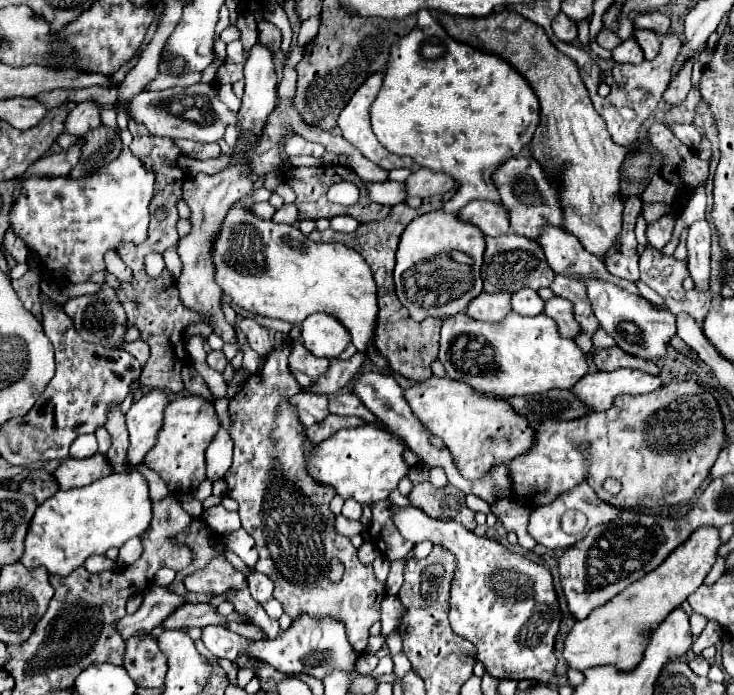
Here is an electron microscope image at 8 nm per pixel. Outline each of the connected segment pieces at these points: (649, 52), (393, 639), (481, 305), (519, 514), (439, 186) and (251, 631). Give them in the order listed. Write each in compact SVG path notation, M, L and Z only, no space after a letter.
M638 29L638 31L634 31L634 37L636 37L636 41L640 43L640 47L642 47L642 51L644 51L644 57L646 57L648 61L652 61L652 59L658 55L658 51L660 51L660 41L656 39L656 35L654 35L652 31L642 31L642 29Z
M398 628L394 629L390 635L388 635L386 644L390 650L390 657L393 657L402 651L402 638Z
M480 293L470 301L466 313L478 321L498 323L510 309L510 293Z
M502 499L496 505L492 505L492 513L504 523L506 531L514 531L518 535L518 543L524 549L534 549L536 541L530 537L526 525L528 525L528 509L526 505L518 505L512 499Z
M418 169L414 171L406 181L406 195L408 197L430 197L436 193L446 193L454 187L454 179L446 173L434 173L430 169Z
M228 621L228 625L226 625L230 631L234 631L234 633L238 633L238 635L242 635L251 640L263 640L266 639L266 634L255 625L252 624L242 624L238 623L238 621Z

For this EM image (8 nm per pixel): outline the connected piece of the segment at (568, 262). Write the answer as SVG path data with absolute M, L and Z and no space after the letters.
M554 225L544 227L538 237L538 245L544 249L548 265L558 275L580 275L580 277L590 275L590 277L598 277L598 279L616 283L618 287L626 291L638 293L636 283L610 275L602 259L588 253L574 235L566 233L560 227L554 227Z

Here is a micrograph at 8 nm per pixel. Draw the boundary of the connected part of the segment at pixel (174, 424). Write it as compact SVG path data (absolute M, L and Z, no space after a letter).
M184 395L172 399L164 409L164 425L156 437L154 449L148 451L144 463L154 469L170 487L174 495L194 493L198 485L206 479L204 451L218 431L218 415L214 405L196 395Z

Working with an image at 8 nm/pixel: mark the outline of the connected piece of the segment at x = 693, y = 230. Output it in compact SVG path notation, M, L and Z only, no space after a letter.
M696 221L688 227L686 249L688 249L688 269L696 283L696 289L706 291L710 279L710 241L712 231L708 221Z

